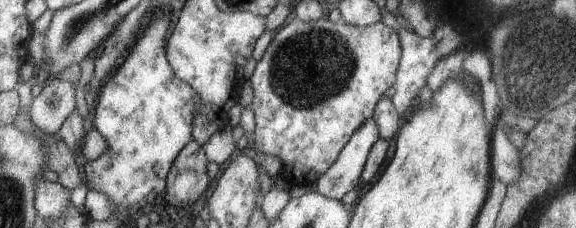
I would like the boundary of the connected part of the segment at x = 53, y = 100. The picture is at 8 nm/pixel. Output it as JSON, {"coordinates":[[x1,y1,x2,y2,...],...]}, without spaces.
{"coordinates":[[49,78,42,83,42,91,30,105,30,118,36,129,54,135,76,109,76,84,56,78]]}

